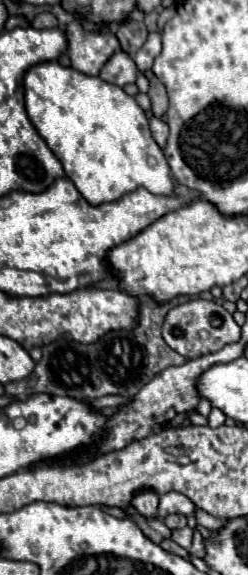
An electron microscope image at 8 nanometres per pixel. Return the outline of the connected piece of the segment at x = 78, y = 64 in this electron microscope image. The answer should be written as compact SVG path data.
M73 20L66 29L65 35L69 42L69 58L75 70L87 74L87 76L97 76L103 64L117 52L119 42L115 38L115 30L111 28L109 34L89 34L81 28L77 20Z

